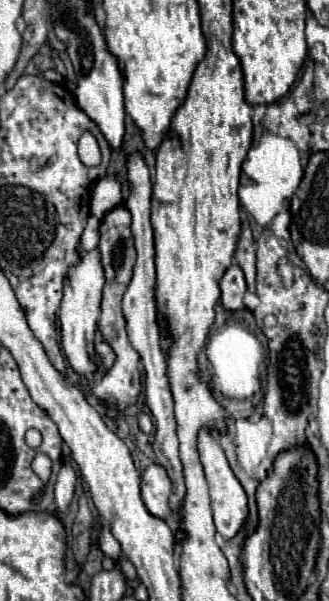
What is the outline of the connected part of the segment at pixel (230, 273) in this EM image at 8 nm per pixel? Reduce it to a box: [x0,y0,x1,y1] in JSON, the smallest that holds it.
[220,264,246,312]

